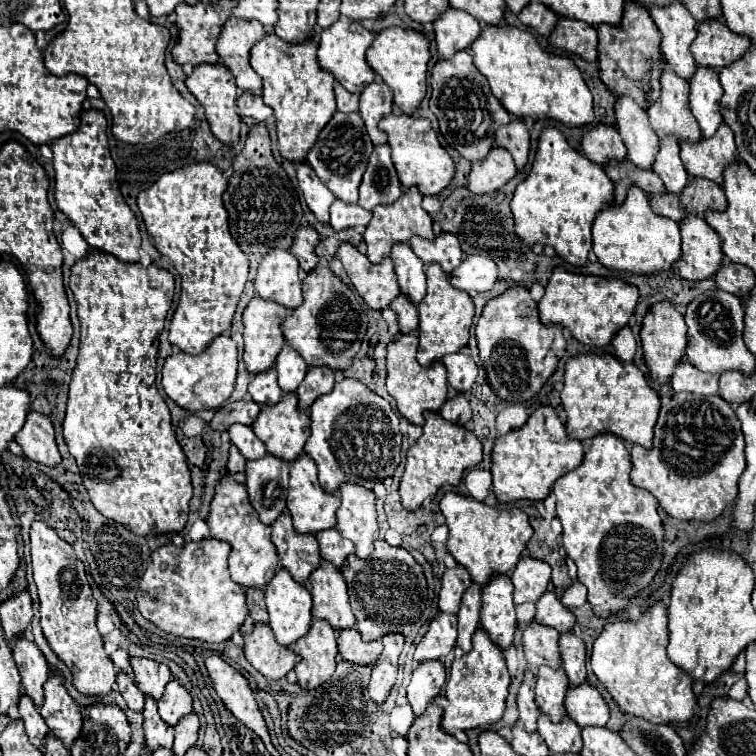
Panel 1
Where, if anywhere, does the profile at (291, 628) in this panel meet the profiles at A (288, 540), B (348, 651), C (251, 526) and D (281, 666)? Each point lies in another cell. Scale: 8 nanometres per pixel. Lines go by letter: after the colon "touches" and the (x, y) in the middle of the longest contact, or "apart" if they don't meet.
A: touches (291, 575)
B: apart
C: touches (271, 578)
D: touches (275, 638)

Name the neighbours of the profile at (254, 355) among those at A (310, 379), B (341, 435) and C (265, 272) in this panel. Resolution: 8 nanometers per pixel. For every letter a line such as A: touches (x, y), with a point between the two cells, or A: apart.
A: apart
B: apart
C: touches (273, 301)

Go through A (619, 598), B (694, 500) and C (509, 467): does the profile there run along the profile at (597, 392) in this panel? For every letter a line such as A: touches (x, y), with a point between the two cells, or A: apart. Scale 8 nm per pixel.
A: touches (608, 432)
B: touches (653, 433)
C: touches (570, 435)

